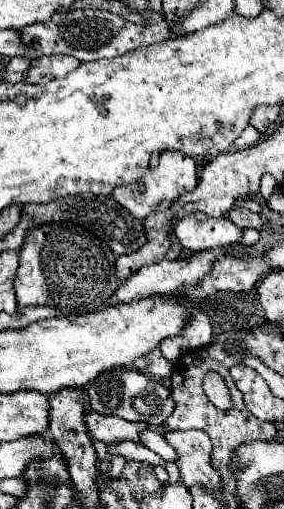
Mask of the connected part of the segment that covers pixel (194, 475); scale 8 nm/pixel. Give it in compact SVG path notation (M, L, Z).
M168 431L166 441L178 451L176 465L186 487L202 485L208 491L222 491L222 477L210 465L210 439L204 431Z

